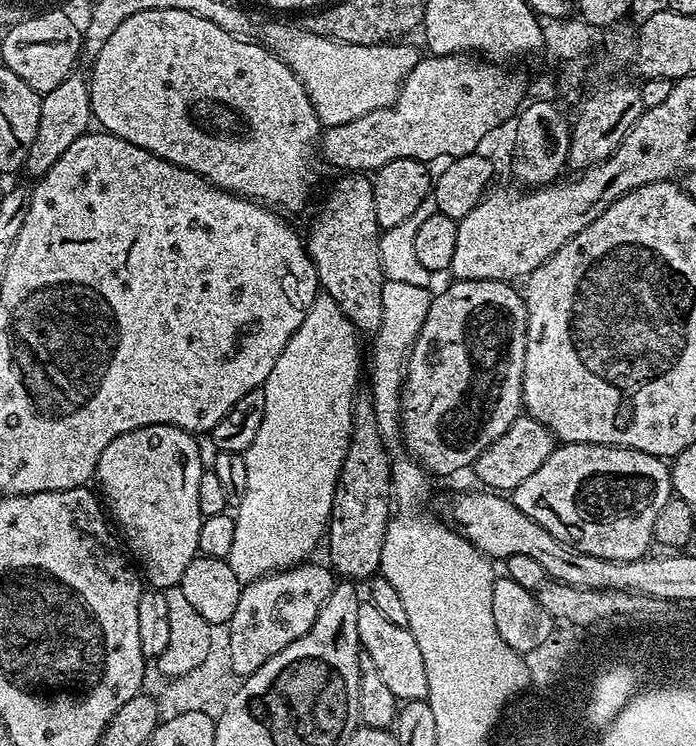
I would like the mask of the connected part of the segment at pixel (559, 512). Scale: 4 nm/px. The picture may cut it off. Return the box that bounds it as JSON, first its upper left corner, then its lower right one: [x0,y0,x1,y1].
[510,443,673,560]

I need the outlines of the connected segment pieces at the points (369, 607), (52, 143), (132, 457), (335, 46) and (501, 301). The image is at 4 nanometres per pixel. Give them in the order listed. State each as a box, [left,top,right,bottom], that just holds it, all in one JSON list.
[[358,602,428,701],[24,74,94,178],[95,426,206,590],[262,24,422,129],[400,280,528,476]]

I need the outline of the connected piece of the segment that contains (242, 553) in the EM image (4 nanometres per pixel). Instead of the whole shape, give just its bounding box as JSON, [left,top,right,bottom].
[227,294,360,582]

